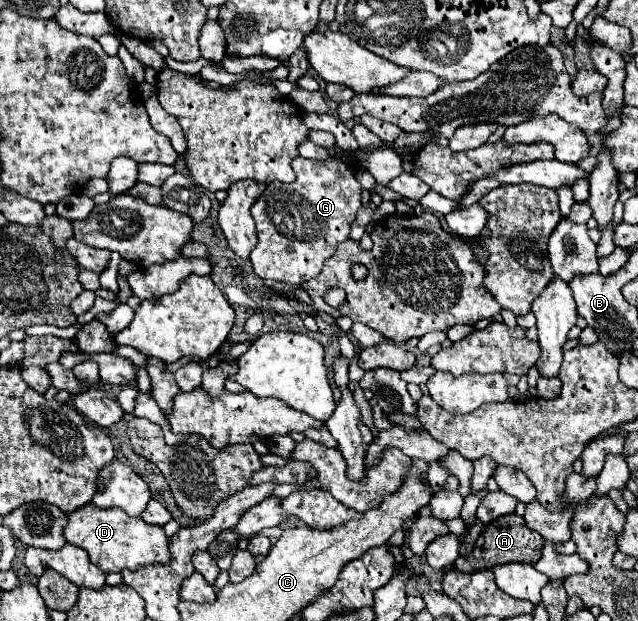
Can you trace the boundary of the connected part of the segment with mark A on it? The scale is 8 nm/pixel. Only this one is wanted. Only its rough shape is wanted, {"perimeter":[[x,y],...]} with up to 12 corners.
{"perimeter":[[506,514],[459,556],[456,570],[508,562],[536,564],[544,540],[524,518]]}

